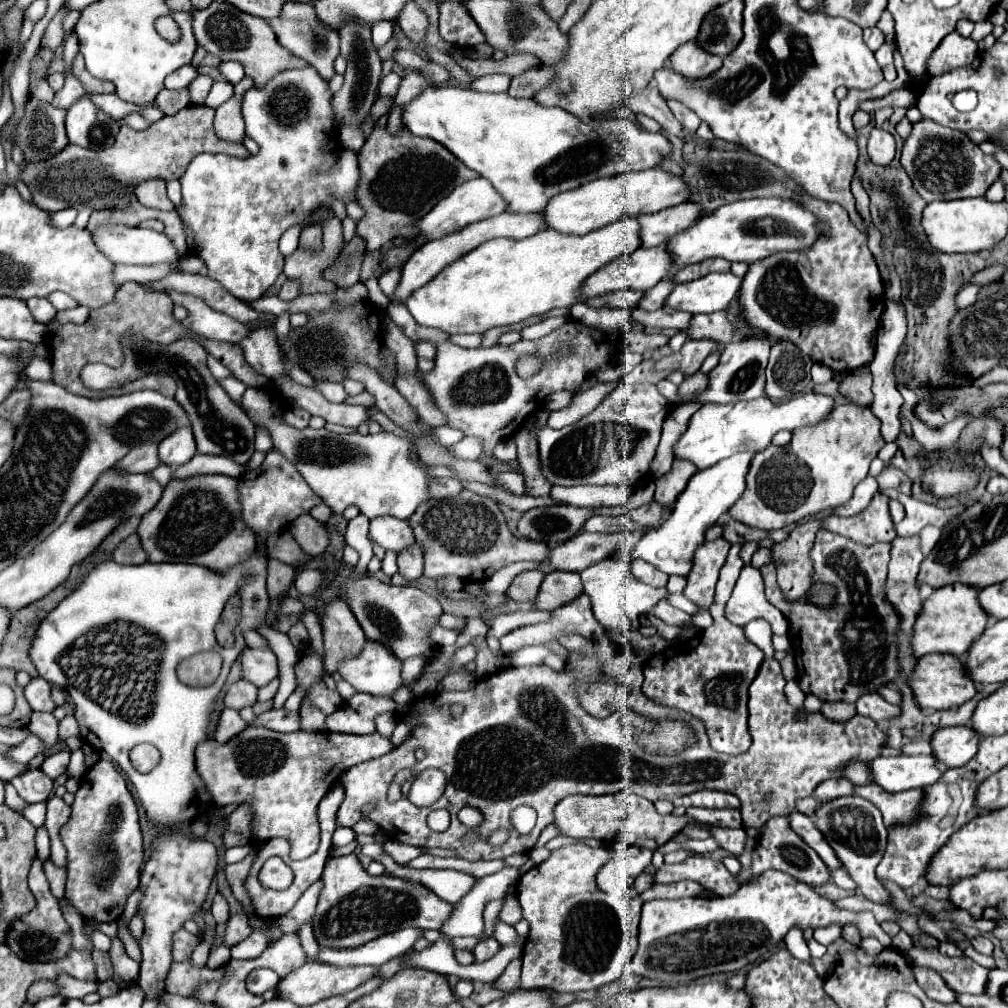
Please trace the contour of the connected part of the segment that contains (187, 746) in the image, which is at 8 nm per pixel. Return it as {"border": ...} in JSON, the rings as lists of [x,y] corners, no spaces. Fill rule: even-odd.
{"border":[[[258,553],[252,555],[252,559],[244,563],[244,567],[236,567],[232,575],[224,575],[224,579],[220,579],[220,575],[212,575],[212,571],[204,571],[204,567],[192,567],[188,563],[182,565],[146,561],[142,565],[120,565],[108,559],[98,563],[80,583],[80,587],[76,587],[62,603],[58,603],[58,607],[52,609],[38,625],[36,635],[30,641],[30,659],[38,675],[42,675],[48,683],[64,687],[70,693],[76,705],[74,717],[80,725],[82,739],[120,765],[120,769],[134,785],[150,823],[172,827],[192,817],[188,805],[196,797],[196,791],[202,787],[200,777],[194,771],[194,747],[196,743],[208,739],[206,727],[214,699],[228,677],[234,659],[246,645],[240,633],[244,629],[252,629],[252,623],[256,623],[260,615],[266,615],[266,609],[266,557]],[[232,595],[238,595],[242,599],[242,619],[234,627],[234,645],[224,649],[214,637],[214,627],[222,615],[226,601]],[[202,649],[220,651],[224,659],[222,671],[210,687],[184,685],[176,675],[176,667],[180,661]],[[138,743],[152,743],[162,753],[160,763],[146,775],[134,771],[128,761],[130,749]]]}

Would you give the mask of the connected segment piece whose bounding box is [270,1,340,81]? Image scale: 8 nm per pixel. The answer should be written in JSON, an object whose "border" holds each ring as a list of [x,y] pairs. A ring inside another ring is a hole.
{"border":[[[286,1],[280,15],[270,21],[270,25],[276,31],[276,37],[280,45],[284,45],[288,51],[292,51],[296,57],[304,59],[310,67],[314,67],[322,79],[330,81],[334,77],[334,59],[340,55],[338,51],[338,33],[336,29],[324,25],[316,17],[316,9],[312,3],[298,3],[298,1]]]}

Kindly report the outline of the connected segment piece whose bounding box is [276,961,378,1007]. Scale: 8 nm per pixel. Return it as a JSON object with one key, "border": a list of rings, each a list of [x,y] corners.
{"border":[[[308,961],[304,967],[288,973],[284,979],[278,981],[276,991],[278,997],[284,997],[288,1001],[292,1001],[294,1005],[314,1005],[322,999],[328,999],[332,995],[340,995],[346,991],[352,991],[354,987],[358,987],[360,983],[364,983],[366,979],[376,975],[376,967],[328,967],[326,963],[316,963],[316,961]]]}

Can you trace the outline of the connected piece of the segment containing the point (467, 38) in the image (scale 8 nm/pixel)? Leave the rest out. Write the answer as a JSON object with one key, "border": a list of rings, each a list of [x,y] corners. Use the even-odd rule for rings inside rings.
{"border":[[[456,1],[440,5],[438,29],[440,37],[458,49],[468,49],[486,41],[482,31],[476,27],[474,19]]]}

